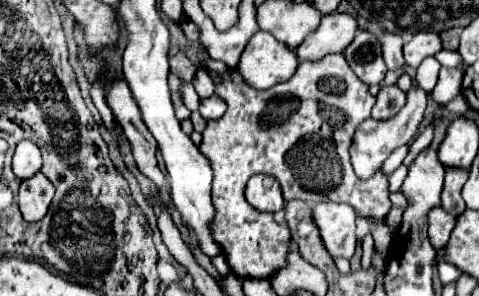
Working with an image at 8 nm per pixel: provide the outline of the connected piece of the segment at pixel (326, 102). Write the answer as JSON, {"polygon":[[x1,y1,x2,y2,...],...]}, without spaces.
{"polygon":[[335,53,323,57,321,61,301,61,295,75,285,81,277,83,267,91,257,91,247,85,243,79,225,79,215,87,215,93,227,103,227,111,213,121,207,121,203,131,203,145,199,149,211,161,215,183,213,183,213,207,215,217,211,225,213,239,225,251,227,263,231,271,245,279,263,279,271,273,279,271,287,263,287,251,290,251,291,234,287,227,279,225,271,213,262,214,253,208,245,199,245,185,251,175,265,173,279,179,285,197,301,199,307,203,317,201,343,201,355,207,363,217,379,217,383,219,389,209,389,183,387,175,377,171,371,179,361,181,357,179,351,161,349,161,349,147,351,137,357,125,371,117,371,107,375,105,375,97,369,93,369,87,359,81,359,77,349,69,343,53]]}

